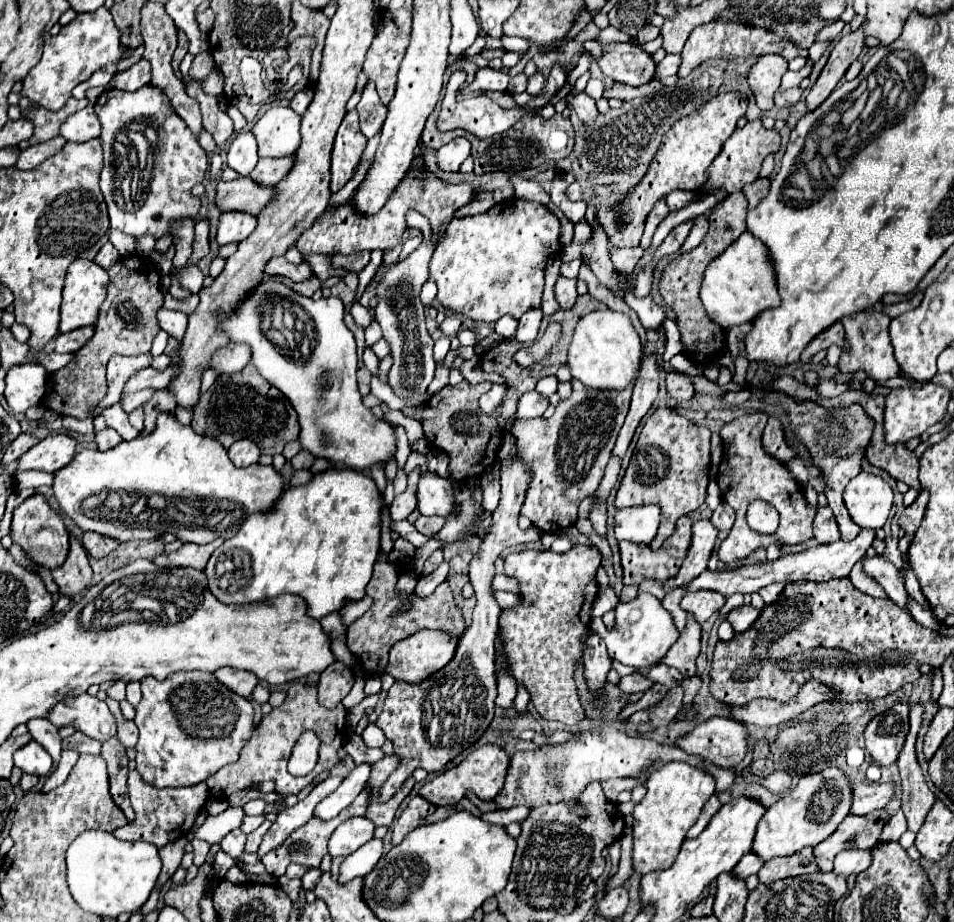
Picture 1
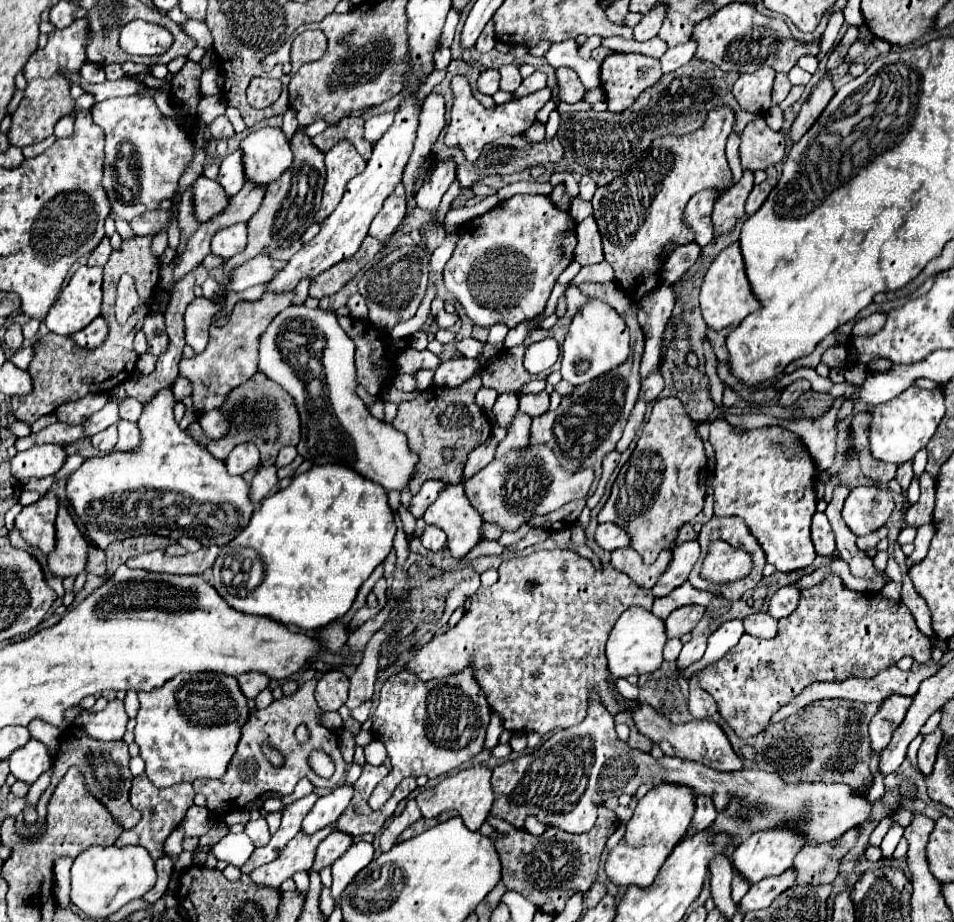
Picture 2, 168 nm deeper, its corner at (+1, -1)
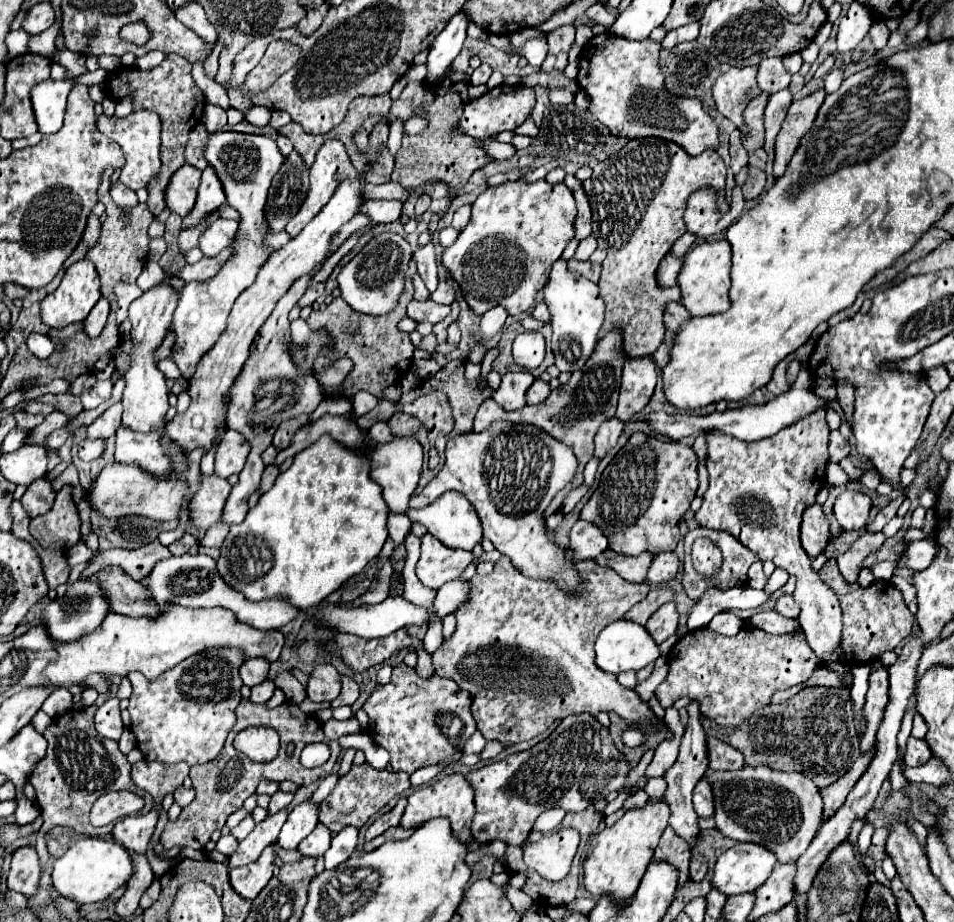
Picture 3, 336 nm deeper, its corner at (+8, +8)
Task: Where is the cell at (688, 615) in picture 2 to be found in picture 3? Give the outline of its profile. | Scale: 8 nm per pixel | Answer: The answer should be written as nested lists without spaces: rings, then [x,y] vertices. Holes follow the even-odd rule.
[[[670,601],[666,605],[662,605],[644,625],[646,631],[650,633],[650,637],[660,645],[662,641],[666,641],[670,635],[676,633],[678,629],[678,613],[676,613],[676,605]]]

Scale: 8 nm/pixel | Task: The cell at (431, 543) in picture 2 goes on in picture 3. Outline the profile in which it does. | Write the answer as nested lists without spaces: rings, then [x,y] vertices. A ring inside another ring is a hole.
[[[426,533],[422,537],[422,555],[416,565],[416,575],[426,587],[438,589],[446,581],[460,577],[472,559],[474,557],[470,551],[450,549]]]

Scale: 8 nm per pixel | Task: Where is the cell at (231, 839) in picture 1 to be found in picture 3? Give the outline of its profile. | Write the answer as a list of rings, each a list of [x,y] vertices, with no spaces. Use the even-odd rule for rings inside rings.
[[[222,835],[220,841],[216,843],[216,849],[218,849],[220,853],[224,853],[224,855],[232,855],[236,847],[238,847],[238,841],[236,841],[232,835]]]

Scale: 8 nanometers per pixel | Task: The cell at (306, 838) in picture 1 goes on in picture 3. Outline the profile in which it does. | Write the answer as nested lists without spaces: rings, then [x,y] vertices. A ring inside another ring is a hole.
[[[268,845],[268,849],[254,863],[230,871],[230,885],[242,899],[252,901],[270,881],[272,871],[274,871],[274,845]]]

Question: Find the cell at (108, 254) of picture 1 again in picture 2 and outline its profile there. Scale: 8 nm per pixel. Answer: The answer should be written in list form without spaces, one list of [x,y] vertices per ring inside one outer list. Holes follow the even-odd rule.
[[[105,236],[105,238],[101,240],[101,244],[91,252],[87,264],[89,264],[89,266],[103,266],[103,264],[109,260],[111,252],[113,252],[113,248],[111,248],[111,244],[109,244],[109,238]]]

